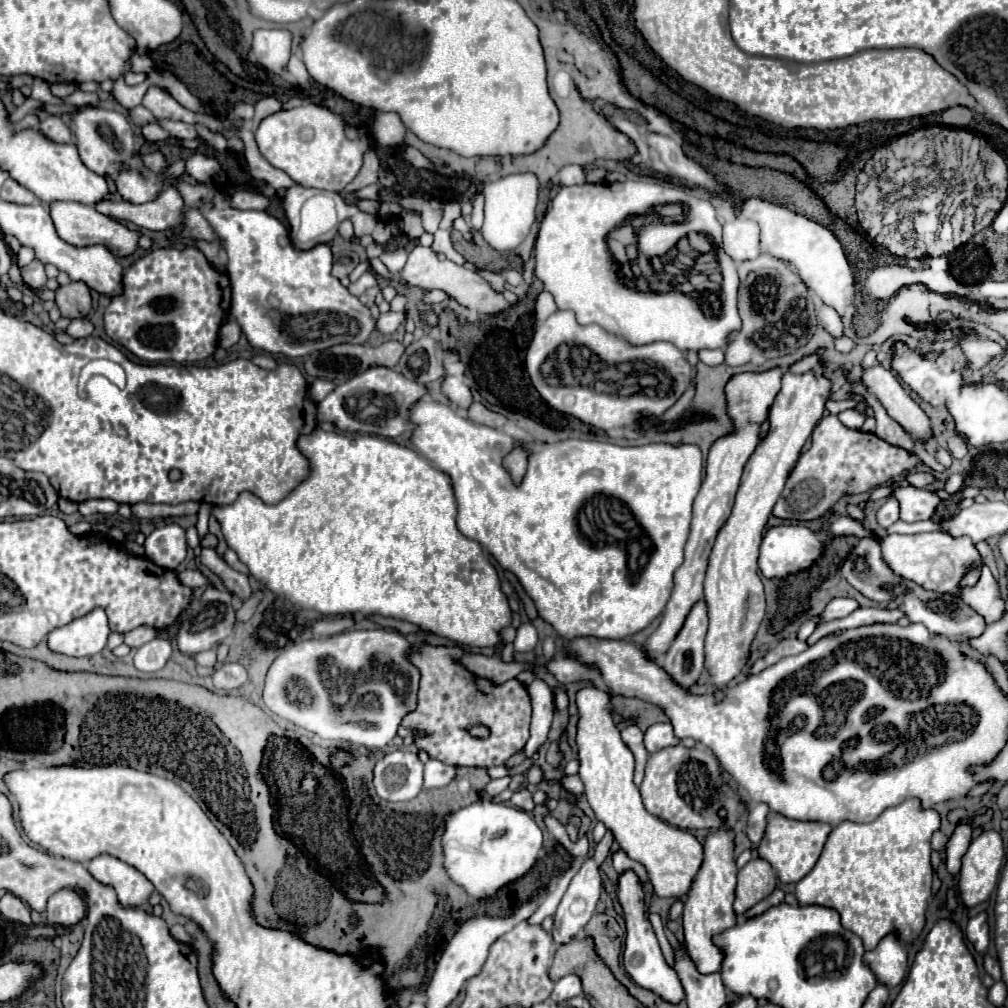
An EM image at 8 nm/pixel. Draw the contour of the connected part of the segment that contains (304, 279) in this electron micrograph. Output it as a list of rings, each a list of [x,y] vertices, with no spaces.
[[[216,194],[216,198],[202,206],[200,212],[212,224],[218,238],[224,242],[228,252],[228,278],[232,284],[232,308],[236,322],[246,334],[248,342],[254,348],[266,352],[284,354],[290,358],[312,354],[314,350],[324,350],[342,342],[348,344],[368,344],[372,332],[376,330],[376,320],[370,310],[340,284],[338,278],[330,274],[332,270],[332,252],[328,244],[320,244],[308,252],[292,246],[288,230],[282,222],[268,216],[266,212],[242,212],[230,206],[230,198]]]

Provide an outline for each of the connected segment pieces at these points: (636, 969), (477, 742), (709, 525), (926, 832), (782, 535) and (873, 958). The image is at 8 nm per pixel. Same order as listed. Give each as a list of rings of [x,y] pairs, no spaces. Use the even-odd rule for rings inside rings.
[[[624,870],[618,878],[618,900],[622,904],[624,910],[624,922],[626,922],[626,946],[624,946],[624,954],[622,954],[622,966],[626,970],[626,974],[642,988],[648,988],[652,992],[656,992],[658,996],[662,996],[668,1002],[680,1002],[684,998],[684,988],[678,980],[678,974],[666,964],[662,950],[658,946],[656,934],[652,930],[652,924],[646,916],[646,906],[644,906],[644,890],[640,884],[640,878],[636,876],[634,870]]]
[[[428,642],[416,644],[408,650],[408,660],[420,670],[420,686],[418,686],[418,700],[416,710],[408,712],[402,718],[402,726],[408,730],[420,732],[414,736],[414,746],[428,752],[430,758],[440,760],[450,766],[472,766],[472,768],[488,768],[488,766],[504,766],[510,756],[522,752],[528,738],[530,738],[530,718],[532,718],[532,702],[528,688],[518,680],[512,678],[504,684],[494,684],[488,678],[476,676],[470,672],[460,660],[466,656],[460,646],[432,646]],[[470,726],[486,726],[490,730],[488,738],[472,736],[468,730]]]
[[[770,368],[766,372],[734,374],[726,382],[726,388],[724,388],[726,390],[726,406],[728,406],[728,416],[730,416],[734,428],[726,436],[718,438],[710,448],[708,464],[706,464],[706,478],[704,478],[702,488],[694,500],[694,518],[692,518],[692,530],[690,530],[690,536],[688,536],[688,542],[684,548],[684,564],[674,574],[676,586],[674,586],[670,602],[666,604],[664,618],[662,618],[658,630],[642,646],[644,652],[652,658],[654,658],[654,654],[666,652],[670,648],[672,640],[676,638],[678,630],[682,628],[682,624],[686,620],[686,614],[690,612],[694,602],[698,602],[702,598],[702,584],[704,584],[704,576],[706,576],[706,568],[708,568],[708,556],[712,552],[718,530],[724,526],[724,522],[730,516],[744,464],[748,462],[750,454],[754,452],[754,448],[760,440],[760,428],[762,428],[764,420],[768,418],[772,400],[776,398],[776,394],[780,390],[780,380],[782,380],[782,368]]]
[[[908,798],[884,810],[878,820],[868,824],[838,824],[830,832],[812,872],[796,884],[798,902],[838,910],[842,926],[858,934],[866,950],[872,950],[892,930],[904,942],[916,942],[926,926],[926,910],[932,900],[930,836],[938,828],[938,812],[932,808],[922,810],[918,798]]]
[[[774,526],[762,538],[758,564],[766,578],[786,578],[790,574],[798,574],[814,566],[814,562],[822,558],[822,552],[824,552],[824,542],[818,538],[814,530],[804,526]]]
[[[886,936],[876,950],[864,954],[864,962],[874,970],[884,986],[898,986],[908,972],[908,956],[904,944],[896,936]]]

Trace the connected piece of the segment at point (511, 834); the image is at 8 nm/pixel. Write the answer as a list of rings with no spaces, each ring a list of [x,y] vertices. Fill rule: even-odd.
[[[478,800],[446,816],[444,864],[448,876],[476,900],[492,898],[504,886],[528,874],[542,856],[544,836],[534,818],[520,808]]]

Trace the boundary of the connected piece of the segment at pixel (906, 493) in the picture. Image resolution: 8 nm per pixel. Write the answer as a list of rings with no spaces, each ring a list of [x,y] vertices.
[[[914,486],[896,488],[894,496],[900,502],[900,520],[904,522],[928,520],[934,514],[936,506],[942,502],[934,492],[918,490]]]

